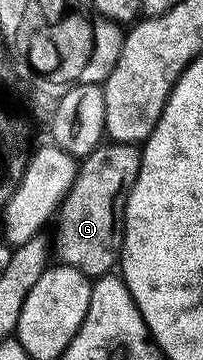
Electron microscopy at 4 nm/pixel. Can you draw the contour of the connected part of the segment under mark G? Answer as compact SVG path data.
M107 141L104 142L102 145L96 147L90 155L86 156L86 158L84 158L82 162L78 164L77 170L75 172L75 180L73 181L73 185L69 189L69 193L67 194L67 196L63 198L63 202L60 203L57 212L57 224L59 223L59 228L57 228L55 231L55 243L53 239L53 255L54 258L55 255L57 258L59 258L56 260L58 260L58 262L62 264L62 266L77 269L81 272L81 274L88 277L98 277L114 272L116 270L117 264L120 262L123 253L123 212L127 210L127 198L129 197L129 193L133 189L133 185L137 181L140 154L140 148L136 146L136 144Z

